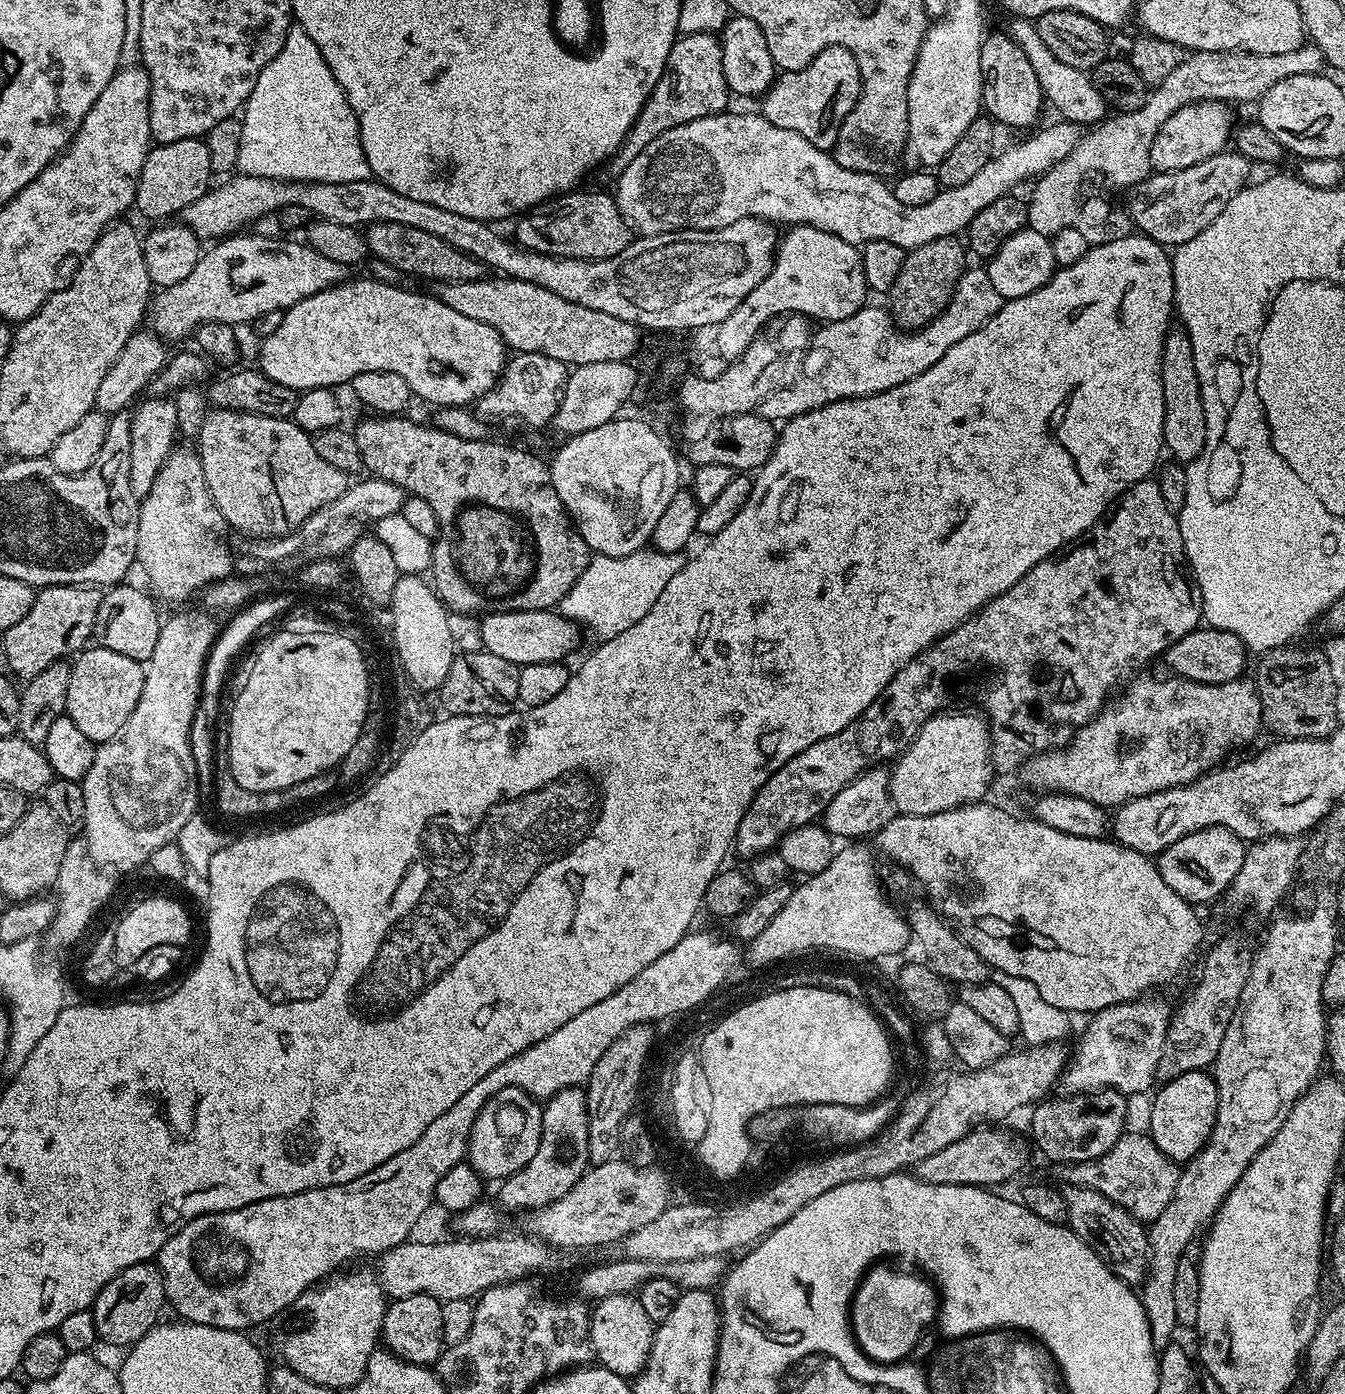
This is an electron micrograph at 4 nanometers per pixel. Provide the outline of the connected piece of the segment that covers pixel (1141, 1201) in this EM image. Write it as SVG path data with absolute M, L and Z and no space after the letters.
M1125 1134L1120 1136L1118 1142L1114 1142L1114 1146L1110 1146L1110 1150L1106 1150L1106 1154L1102 1154L1097 1160L1070 1164L1061 1167L1059 1171L1061 1178L1065 1180L1065 1185L1098 1190L1098 1194L1102 1194L1119 1208L1124 1208L1134 1219L1151 1222L1158 1218L1158 1214L1162 1214L1162 1210L1166 1210L1166 1206L1170 1206L1170 1198L1174 1198L1174 1186L1178 1186L1180 1169L1181 1165L1177 1161L1170 1159L1169 1156L1158 1150L1151 1135L1131 1136L1131 1134Z

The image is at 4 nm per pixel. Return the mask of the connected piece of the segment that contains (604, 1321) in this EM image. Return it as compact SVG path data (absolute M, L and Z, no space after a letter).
M635 1295L608 1296L591 1309L588 1325L588 1340L599 1367L610 1370L625 1378L639 1376L644 1364L648 1361L654 1325L646 1318L639 1299Z

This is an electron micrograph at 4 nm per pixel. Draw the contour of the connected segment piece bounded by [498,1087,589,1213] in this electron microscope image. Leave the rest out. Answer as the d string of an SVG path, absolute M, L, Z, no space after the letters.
M579 1087L563 1088L543 1105L543 1110L542 1138L534 1158L499 1185L501 1209L527 1213L546 1206L566 1195L589 1167L587 1095Z

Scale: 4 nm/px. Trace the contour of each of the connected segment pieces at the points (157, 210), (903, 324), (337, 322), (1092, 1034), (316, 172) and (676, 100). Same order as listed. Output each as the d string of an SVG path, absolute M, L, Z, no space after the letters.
M203 139L156 144L149 151L138 178L135 211L140 211L148 220L156 220L152 222L179 217L180 212L190 206L190 202L198 202L198 198L208 192L212 179L214 173L210 166L210 150Z
M956 236L934 238L934 242L926 242L922 246L911 249L911 251L905 255L904 261L902 262L902 271L898 274L898 279L894 282L892 289L886 293L886 300L888 300L889 304L887 304L887 307L890 309L890 315L901 329L919 330L924 328L952 301L956 284L962 278L966 267L966 261L964 261L966 248L961 241L961 245L958 241L959 239L957 239Z
M363 278L364 280L349 279L347 282L337 284L335 288L327 288L324 292L314 294L305 300L299 300L295 306L287 309L279 317L280 325L269 334L264 340L264 345L260 348L259 371L265 372L274 382L282 382L282 386L290 386L297 390L305 388L330 388L335 389L337 384L346 384L353 380L362 370L390 370L393 374L398 374L401 378L406 378L406 386L410 386L413 397L429 400L435 406L472 406L491 392L500 376L504 373L506 365L506 345L503 338L486 322L478 322L478 318L466 318L466 314L458 314L458 310L450 310L441 300L436 299L431 294L423 291L407 292L394 285L386 285L382 281L373 278Z
M1141 998L1127 1000L1125 1004L1115 1004L1095 1013L1080 1040L1080 1045L1074 1048L1074 1055L1069 1059L1059 1081L1058 1088L1065 1096L1079 1096L1082 1092L1099 1092L1102 1088L1113 1088L1125 1094L1144 1092L1156 1080L1158 1058L1162 1058L1162 1050L1168 1033L1170 1008L1159 1004L1156 1000Z
M293 23L292 29L286 34L286 42L282 42L282 50L278 50L278 54L265 66L262 74L258 74L258 82L254 82L254 90L244 104L242 109L242 150L238 154L236 168L246 176L265 176L275 180L302 180L314 184L358 182L372 176L370 166L366 162L366 154L360 145L360 127L356 121L356 115L352 112L352 107L348 104L346 94L340 83L334 78L330 66L326 66L326 58L322 58L322 50L318 50L318 46L314 46L314 38L310 38L310 34L306 34L306 30L302 30L302 26L298 23Z
M709 31L681 35L672 45L664 73L658 78L651 96L632 123L628 136L620 143L616 155L607 161L606 169L612 178L619 178L626 166L630 166L630 162L634 162L634 158L638 158L638 154L642 154L642 150L658 138L658 134L666 134L666 130L674 126L694 122L703 116L716 116L729 107L730 93L722 66L720 41L719 35Z

